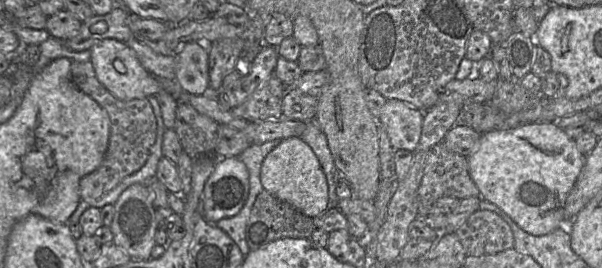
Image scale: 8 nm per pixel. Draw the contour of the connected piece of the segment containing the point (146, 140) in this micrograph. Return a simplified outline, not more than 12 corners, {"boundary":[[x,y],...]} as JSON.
{"boundary":[[72,61],[74,84],[108,113],[103,162],[79,182],[99,199],[144,166],[156,141],[147,98],[123,101]]}

